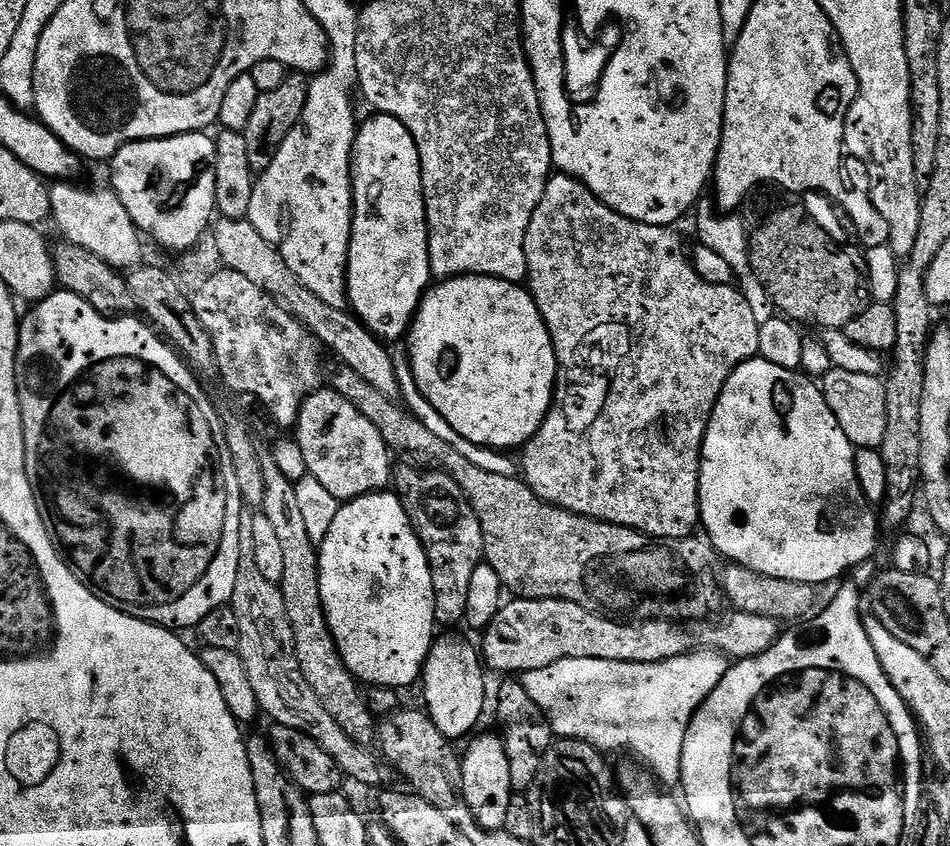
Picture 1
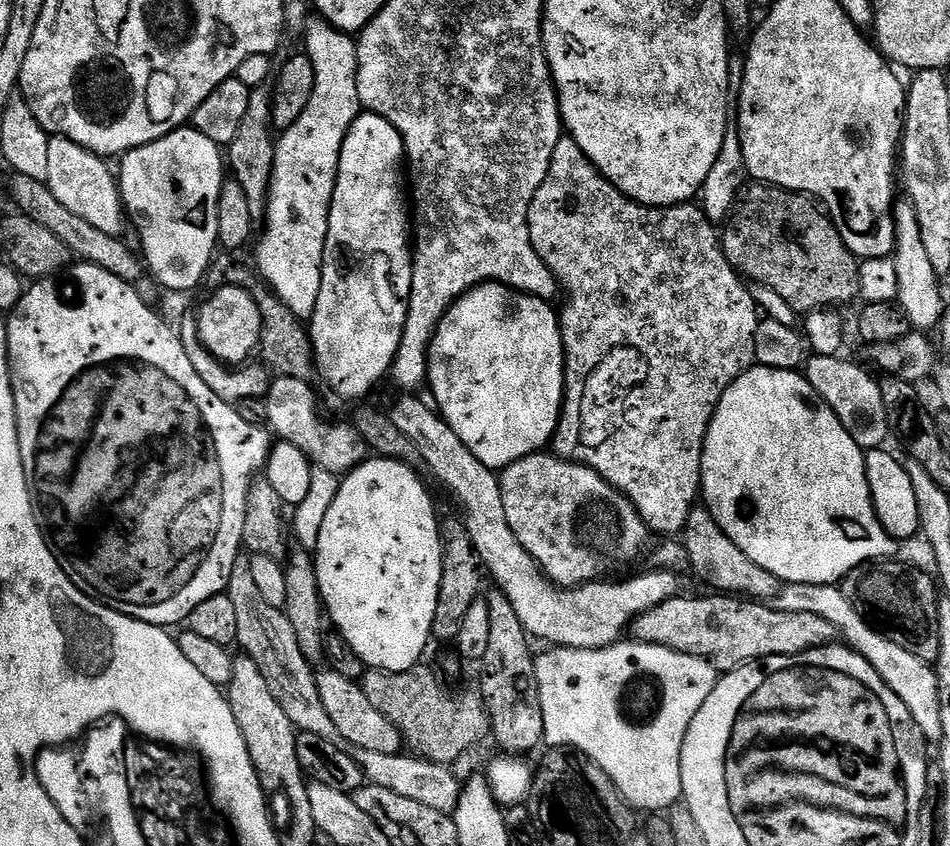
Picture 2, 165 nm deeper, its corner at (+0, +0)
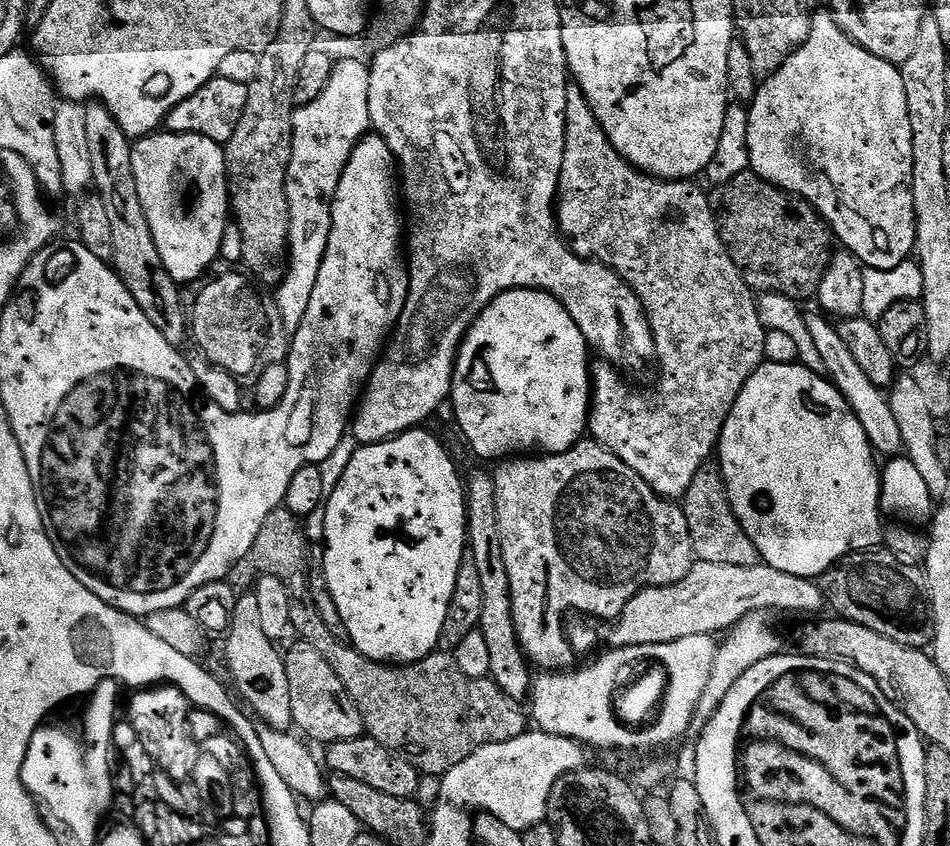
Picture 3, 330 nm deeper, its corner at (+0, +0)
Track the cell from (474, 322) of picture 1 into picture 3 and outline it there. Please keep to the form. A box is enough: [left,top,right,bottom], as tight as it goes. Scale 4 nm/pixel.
[450,288,592,462]

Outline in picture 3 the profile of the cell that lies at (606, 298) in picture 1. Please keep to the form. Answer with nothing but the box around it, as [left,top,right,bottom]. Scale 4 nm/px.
[556,82,766,502]

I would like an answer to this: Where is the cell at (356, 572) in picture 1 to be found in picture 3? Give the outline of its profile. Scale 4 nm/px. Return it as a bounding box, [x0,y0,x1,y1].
[322,427,468,666]

